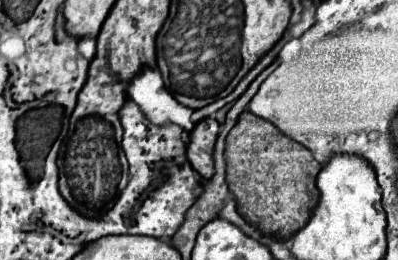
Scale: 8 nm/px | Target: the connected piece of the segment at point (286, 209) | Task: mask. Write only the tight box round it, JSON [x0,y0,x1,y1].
[224,109,320,237]

